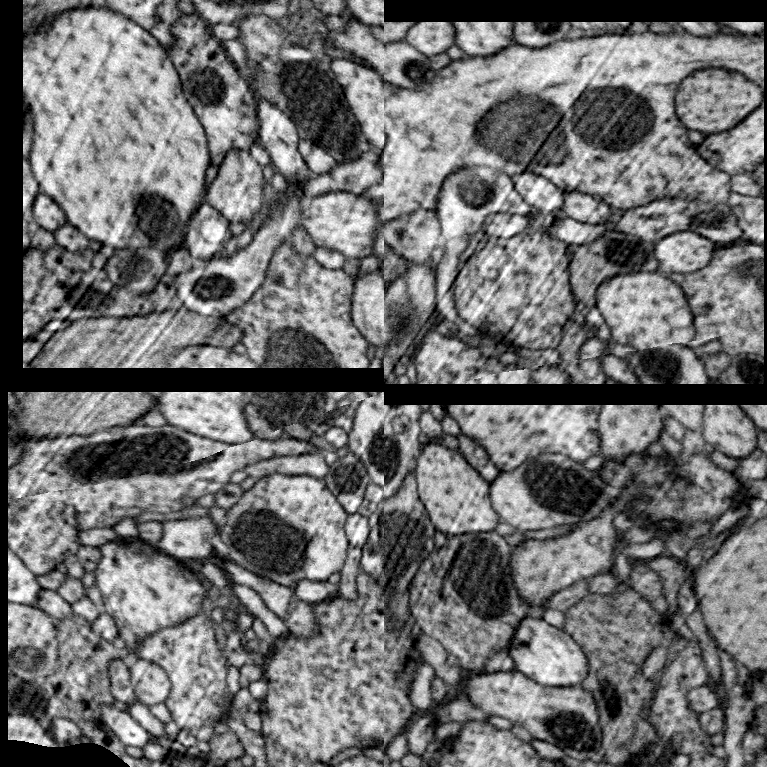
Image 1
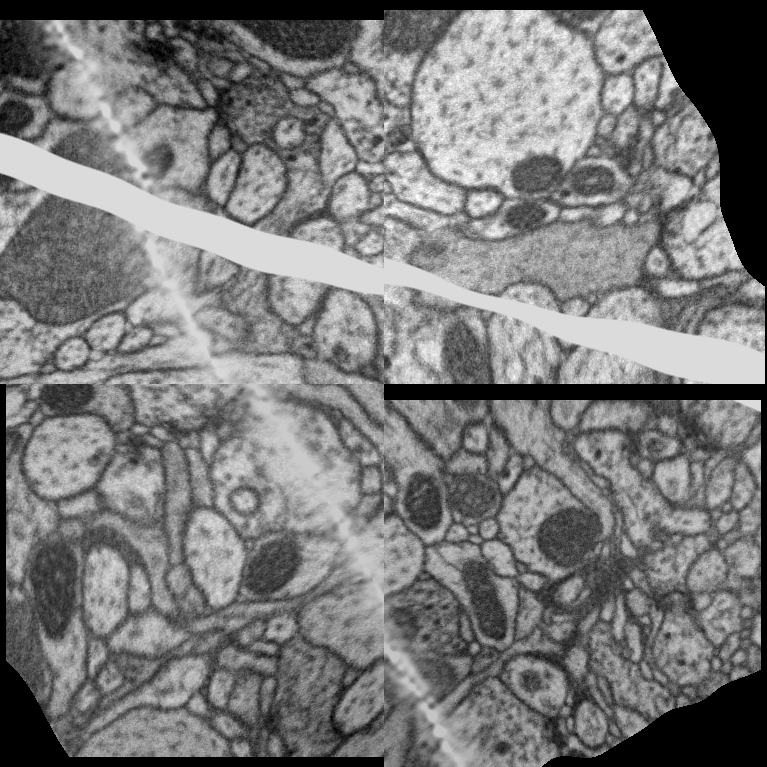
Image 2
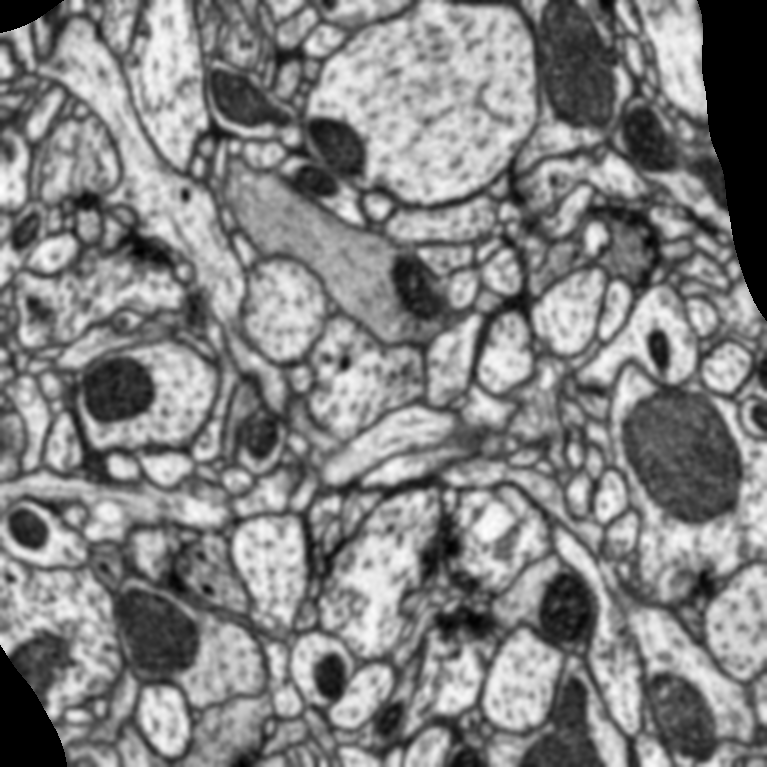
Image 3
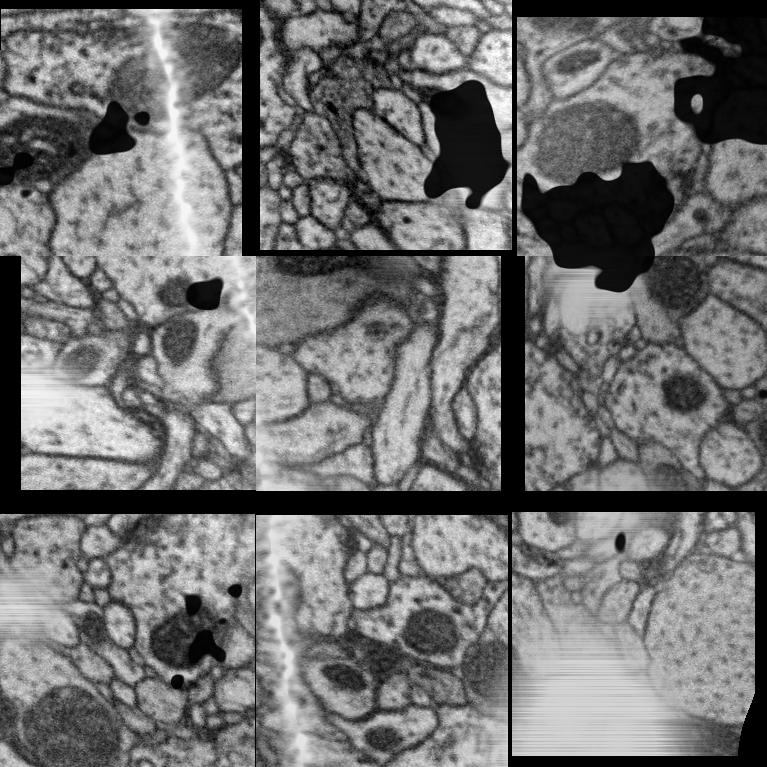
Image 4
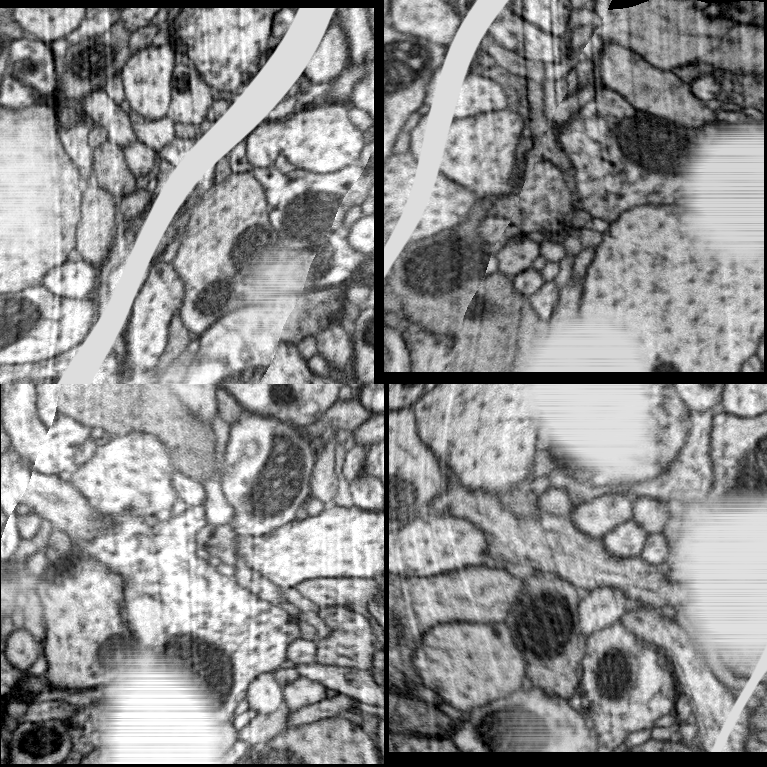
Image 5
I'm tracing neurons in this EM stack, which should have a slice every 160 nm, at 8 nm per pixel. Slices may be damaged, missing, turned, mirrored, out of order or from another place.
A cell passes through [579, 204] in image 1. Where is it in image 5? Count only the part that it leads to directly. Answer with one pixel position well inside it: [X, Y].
[595, 518]

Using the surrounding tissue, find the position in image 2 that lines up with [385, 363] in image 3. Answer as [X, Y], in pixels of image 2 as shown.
[398, 340]

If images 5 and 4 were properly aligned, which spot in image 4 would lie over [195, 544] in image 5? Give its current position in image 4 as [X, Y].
[244, 457]

